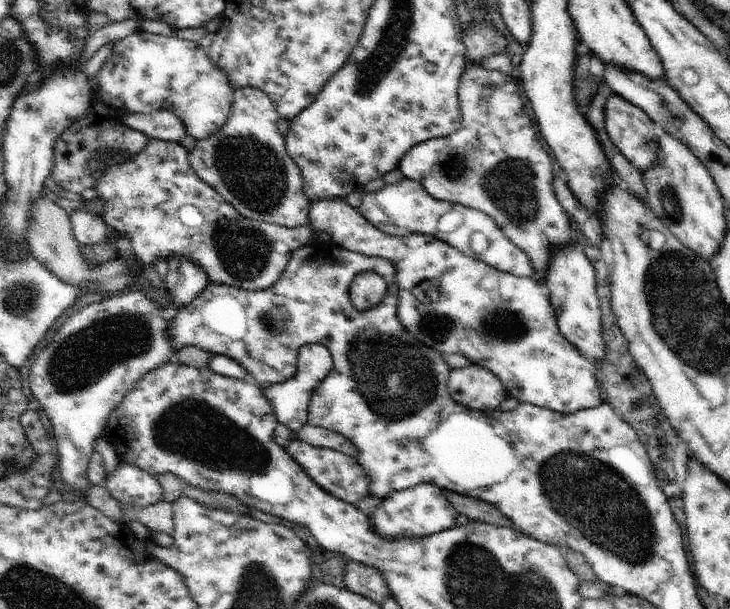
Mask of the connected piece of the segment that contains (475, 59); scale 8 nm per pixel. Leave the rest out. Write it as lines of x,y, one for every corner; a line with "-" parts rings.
474,22
470,31
463,30
463,44
469,63
481,64
482,59
505,53
508,42
493,27

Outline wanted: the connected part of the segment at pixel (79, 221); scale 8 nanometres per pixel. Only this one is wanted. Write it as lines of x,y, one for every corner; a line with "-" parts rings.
82,208
72,212
70,221
75,238
84,245
108,243
113,236
113,230
100,215
88,212

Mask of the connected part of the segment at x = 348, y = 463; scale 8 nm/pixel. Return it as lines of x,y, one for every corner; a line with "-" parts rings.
293,434
294,438
285,449
287,454
303,469
305,474
324,492
352,506
360,503
370,494
371,481
362,466
354,457
325,447
314,447
303,442

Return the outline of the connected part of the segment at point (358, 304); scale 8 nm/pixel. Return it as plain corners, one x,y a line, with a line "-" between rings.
367,271
355,277
350,286
351,300
358,311
366,311
376,307
386,295
387,285
382,276

